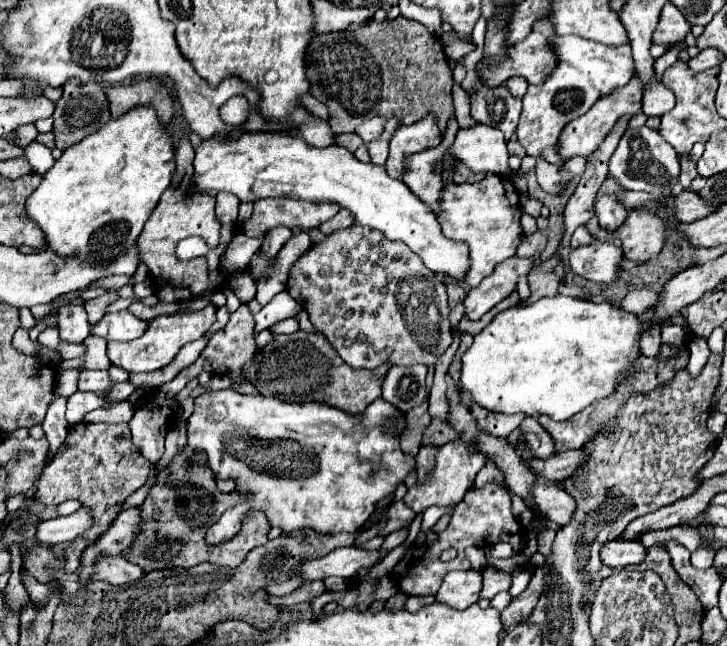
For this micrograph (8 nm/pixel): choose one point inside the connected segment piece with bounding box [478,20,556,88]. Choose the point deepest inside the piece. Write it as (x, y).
(532, 58)

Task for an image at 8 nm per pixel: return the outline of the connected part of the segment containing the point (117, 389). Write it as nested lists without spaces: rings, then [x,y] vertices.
[[[122,382],[122,384],[112,386],[112,390],[110,390],[108,396],[110,396],[112,402],[120,402],[120,400],[126,400],[134,390],[136,390],[134,384],[130,384],[130,382]]]

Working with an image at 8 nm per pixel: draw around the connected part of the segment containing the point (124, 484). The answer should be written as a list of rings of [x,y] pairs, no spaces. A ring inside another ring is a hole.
[[[80,422],[70,428],[66,438],[66,450],[62,450],[52,464],[48,464],[38,480],[36,500],[44,506],[58,506],[64,500],[78,500],[92,512],[92,528],[74,538],[62,548],[64,572],[74,572],[80,564],[80,554],[102,534],[116,518],[122,502],[142,488],[154,466],[134,448],[130,440],[130,428],[126,424],[88,424]]]

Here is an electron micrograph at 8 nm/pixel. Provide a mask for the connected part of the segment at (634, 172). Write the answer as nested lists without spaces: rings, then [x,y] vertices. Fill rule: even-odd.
[[[642,126],[638,130],[626,130],[616,152],[610,158],[610,174],[626,190],[642,190],[652,194],[666,194],[678,182],[680,162],[676,150],[652,128]]]

